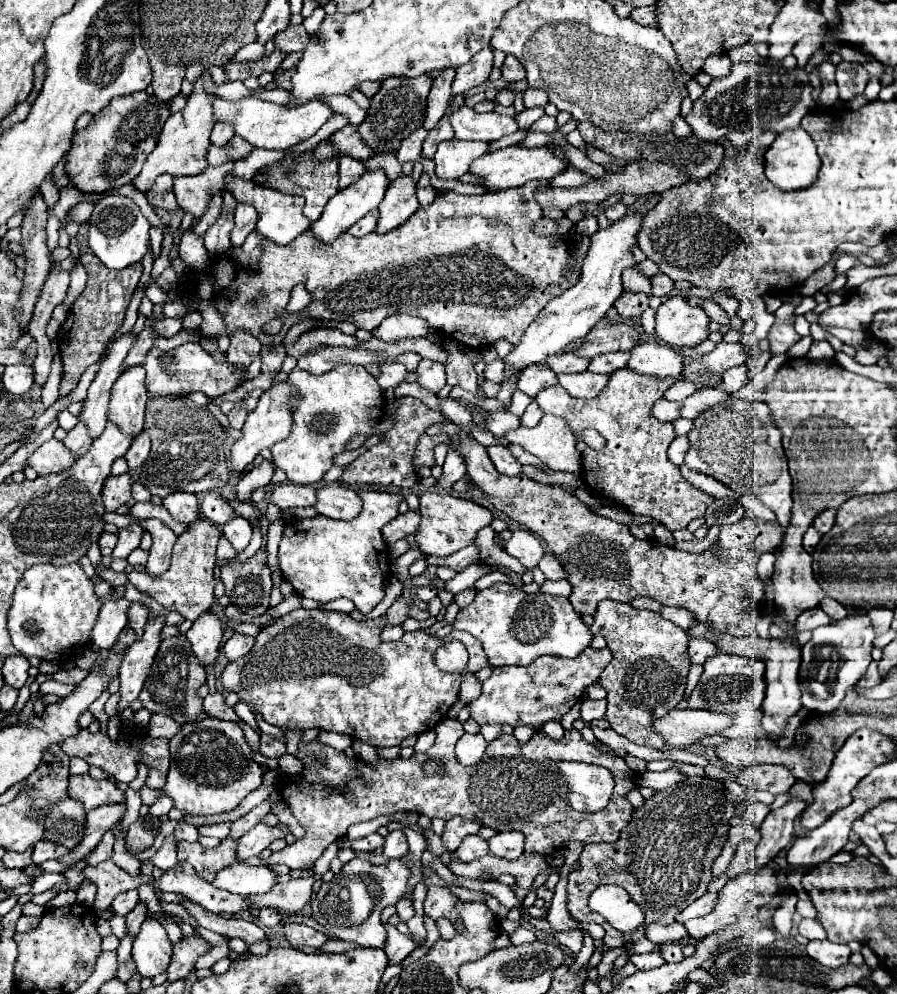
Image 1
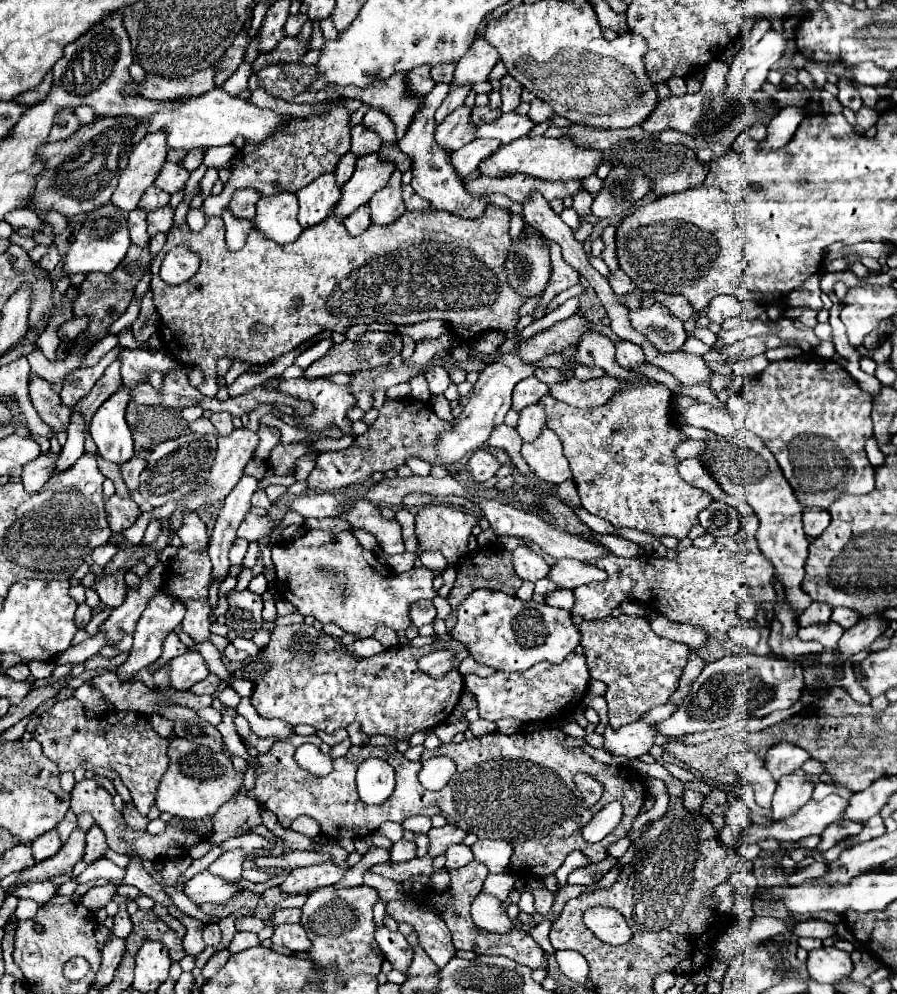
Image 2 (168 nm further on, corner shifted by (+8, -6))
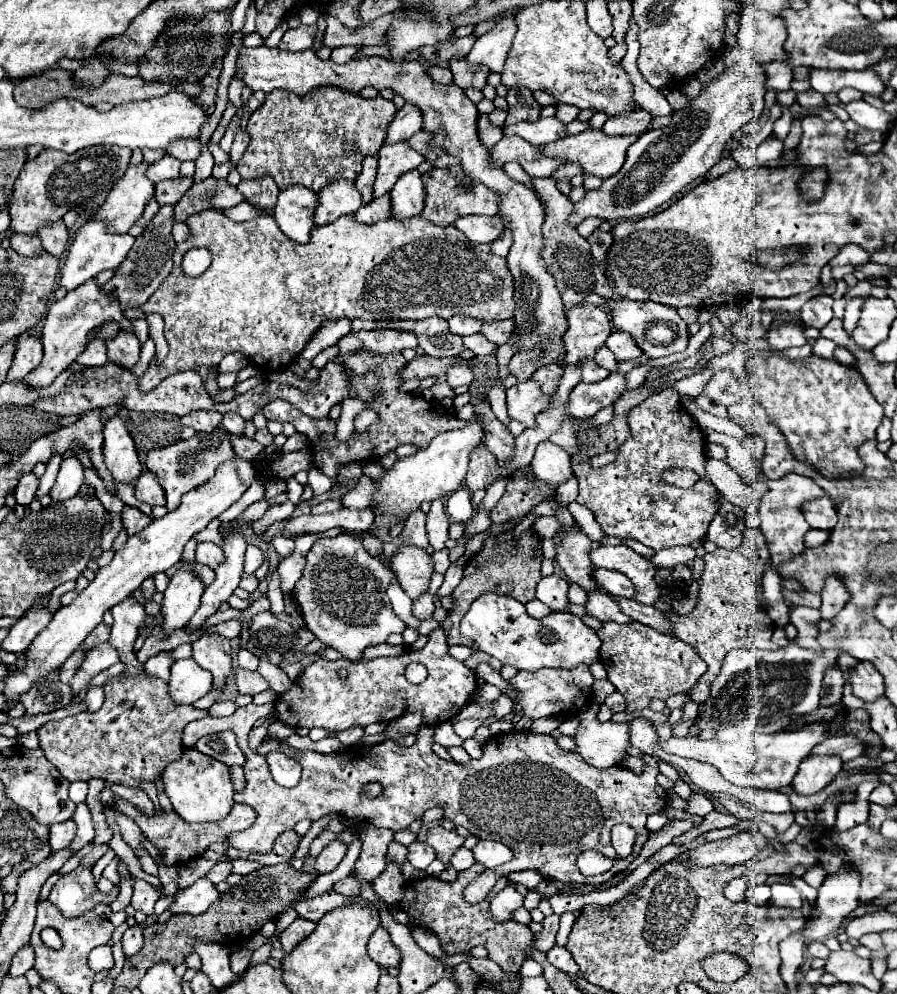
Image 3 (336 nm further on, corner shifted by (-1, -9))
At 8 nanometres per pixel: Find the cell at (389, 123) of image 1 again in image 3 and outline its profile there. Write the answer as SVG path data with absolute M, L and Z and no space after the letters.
M423 61L423 67L427 67L427 75L435 81L435 83L439 83L439 85L449 85L451 81L453 81L453 75L451 75L451 71L449 69L443 69L443 67L439 67L439 65L425 65L425 61Z

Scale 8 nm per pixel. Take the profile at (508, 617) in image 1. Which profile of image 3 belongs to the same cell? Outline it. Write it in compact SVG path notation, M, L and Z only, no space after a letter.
M495 593L481 595L471 603L469 613L461 621L461 635L471 637L481 651L519 671L537 671L541 667L571 669L581 663L589 665L599 659L601 647L597 633L577 615L563 611L549 613L543 619L533 619L527 615L523 603Z

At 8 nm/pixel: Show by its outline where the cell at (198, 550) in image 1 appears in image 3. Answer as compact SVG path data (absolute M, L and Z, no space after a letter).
M213 633L201 635L193 643L193 659L213 673L213 687L223 687L231 675L231 643Z

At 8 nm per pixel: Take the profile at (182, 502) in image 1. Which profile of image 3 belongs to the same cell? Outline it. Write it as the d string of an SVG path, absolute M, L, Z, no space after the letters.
M199 543L197 545L197 561L215 569L215 565L219 565L219 561L223 561L223 551L215 543Z

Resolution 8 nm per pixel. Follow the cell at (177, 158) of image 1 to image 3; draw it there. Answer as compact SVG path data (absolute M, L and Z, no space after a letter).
M149 163L129 165L125 175L115 183L107 201L97 211L95 219L111 223L111 233L127 233L129 227L143 215L145 205L153 195L153 185L145 177Z

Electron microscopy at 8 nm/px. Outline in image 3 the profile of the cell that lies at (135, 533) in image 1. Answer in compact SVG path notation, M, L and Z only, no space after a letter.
M127 597L115 605L111 613L115 623L111 627L109 641L121 653L121 661L127 667L123 673L127 681L105 687L105 703L99 711L85 711L61 721L49 721L37 729L37 735L45 757L61 771L67 781L89 781L93 777L101 777L109 783L139 787L143 781L155 783L155 779L161 777L163 769L181 757L183 727L195 719L207 717L209 711L201 711L191 705L177 705L171 701L167 685L161 679L143 675L143 665L133 653L137 629L147 619L143 605L135 601L135 597Z

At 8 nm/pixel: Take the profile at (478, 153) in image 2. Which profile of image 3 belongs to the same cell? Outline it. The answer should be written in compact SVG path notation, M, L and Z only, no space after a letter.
M503 137L495 147L489 149L489 161L501 167L509 161L517 161L531 177L549 177L559 167L559 161L539 157L539 153L535 153L535 145L531 147L521 137Z

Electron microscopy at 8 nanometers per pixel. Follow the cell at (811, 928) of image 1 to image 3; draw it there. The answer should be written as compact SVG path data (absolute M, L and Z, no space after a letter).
M811 941L809 945L807 945L807 949L809 949L809 953L813 955L813 957L819 957L819 959L827 959L829 957L829 949L827 949L827 945L825 943L821 943L821 941Z

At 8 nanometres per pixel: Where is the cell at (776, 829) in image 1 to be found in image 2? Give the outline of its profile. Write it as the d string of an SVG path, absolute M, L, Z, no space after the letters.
M802 768L788 776L782 776L778 780L778 788L776 788L774 800L772 800L774 820L780 820L780 818L800 810L802 804L806 804L812 798L812 790L814 790L814 784L810 782L810 778L806 776L806 772Z

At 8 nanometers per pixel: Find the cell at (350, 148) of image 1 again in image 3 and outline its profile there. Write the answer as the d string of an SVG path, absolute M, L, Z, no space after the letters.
M405 103L403 109L395 113L395 119L389 123L385 143L393 145L393 143L409 139L411 135L415 135L421 129L421 123L423 123L423 119L421 119L419 109Z

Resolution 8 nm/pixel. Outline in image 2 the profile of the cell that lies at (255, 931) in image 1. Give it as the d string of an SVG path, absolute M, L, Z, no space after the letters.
M128 854L130 864L126 866L126 876L124 876L124 884L132 884L136 886L142 894L150 896L154 902L160 902L168 908L168 904L172 902L170 896L162 890L162 886L142 868L142 860L138 858L138 854Z

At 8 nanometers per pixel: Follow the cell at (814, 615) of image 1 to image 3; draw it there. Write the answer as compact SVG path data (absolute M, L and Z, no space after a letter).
M829 577L821 591L821 599L821 619L833 619L843 609L849 595L837 577Z

